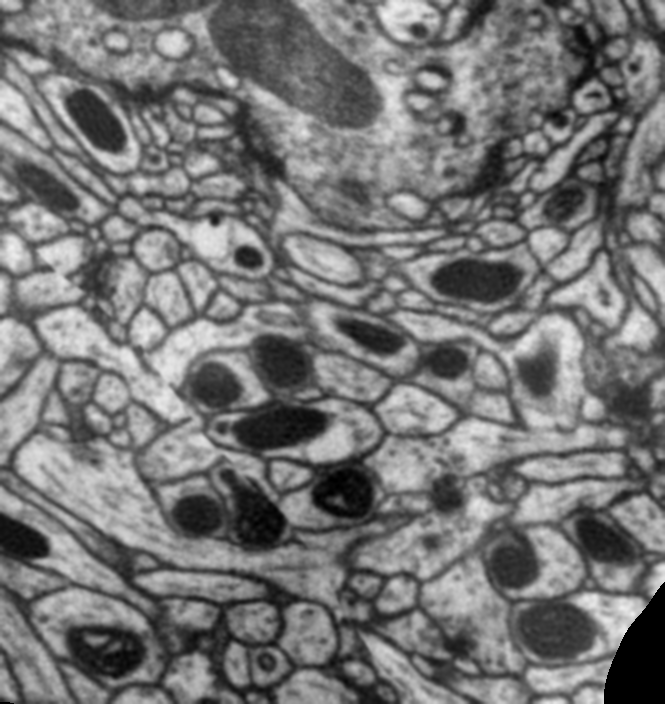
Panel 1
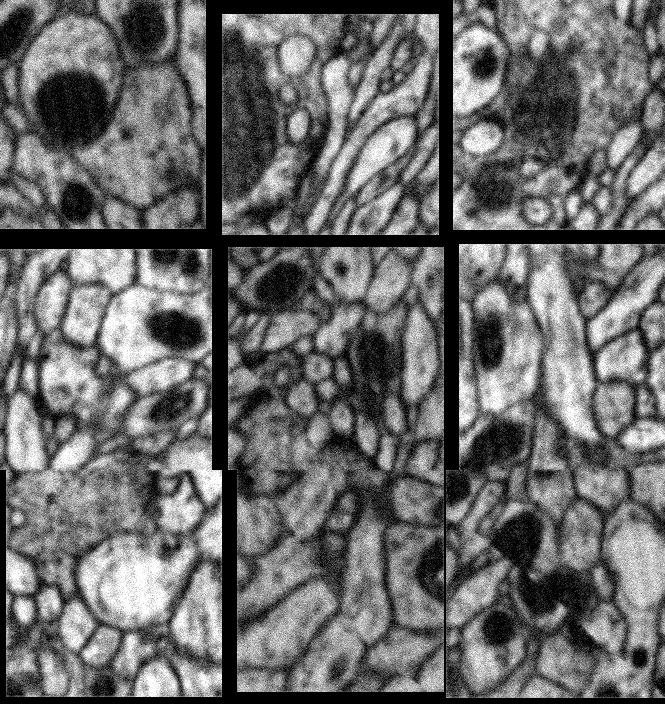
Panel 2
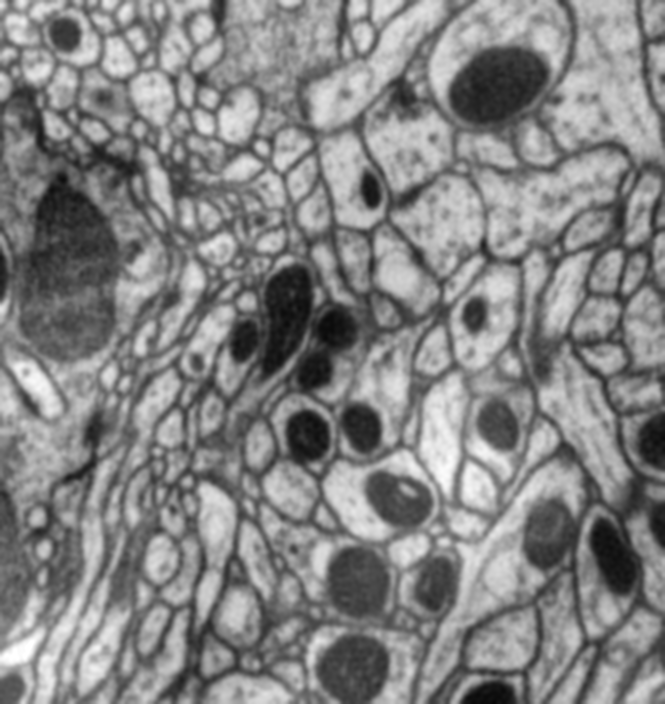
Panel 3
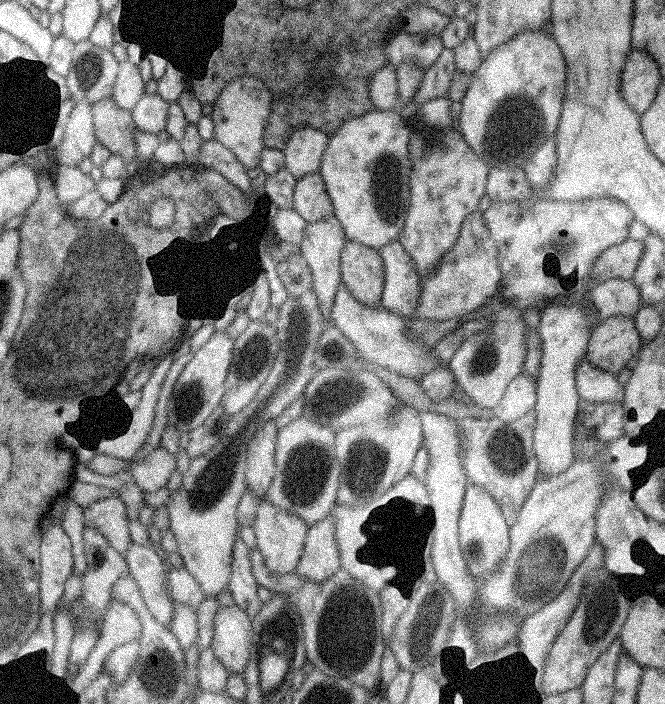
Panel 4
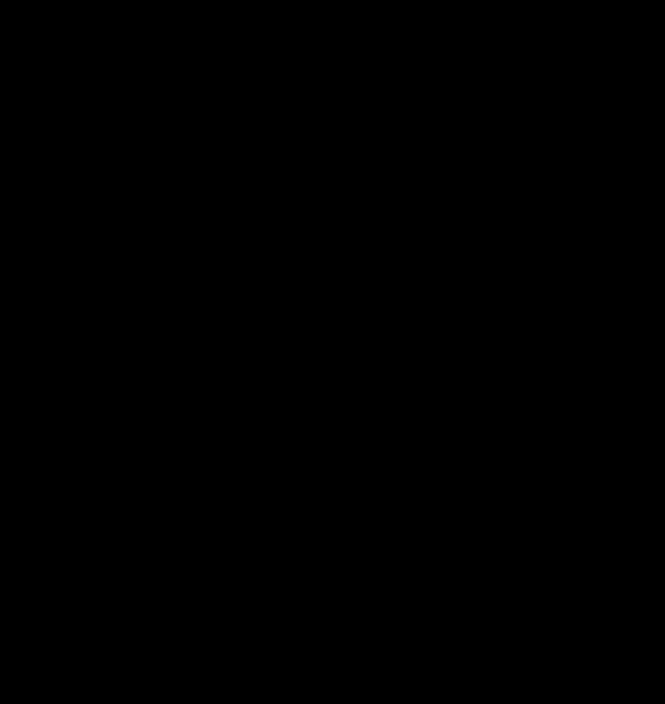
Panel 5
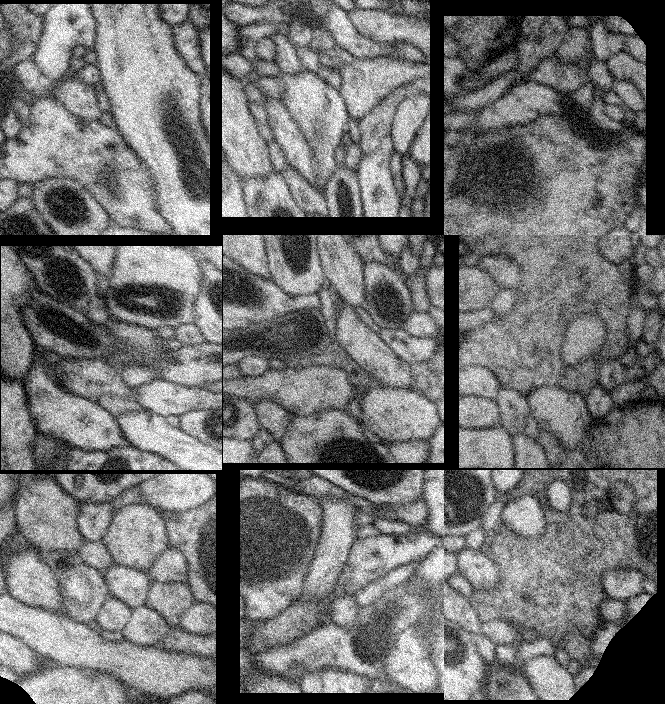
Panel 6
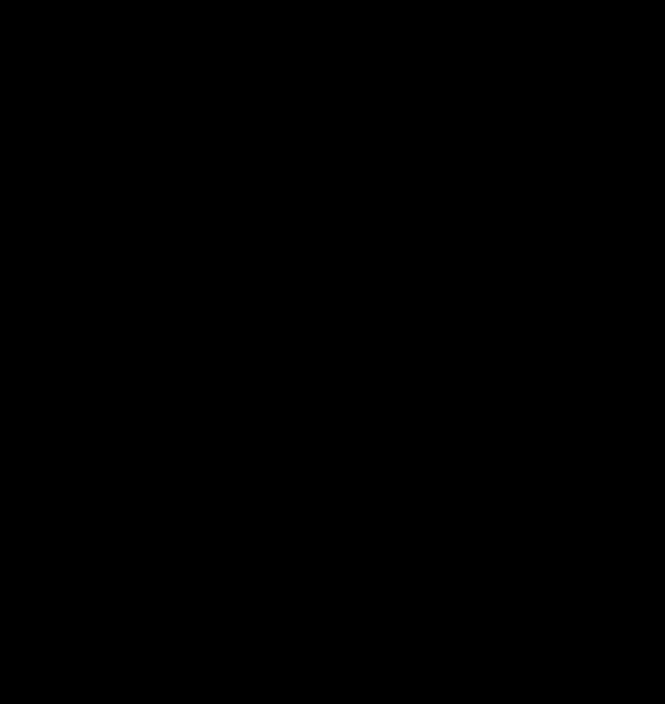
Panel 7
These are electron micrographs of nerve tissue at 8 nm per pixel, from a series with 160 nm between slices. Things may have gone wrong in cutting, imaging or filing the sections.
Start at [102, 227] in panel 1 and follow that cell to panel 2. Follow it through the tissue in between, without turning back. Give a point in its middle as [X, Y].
[38, 267]

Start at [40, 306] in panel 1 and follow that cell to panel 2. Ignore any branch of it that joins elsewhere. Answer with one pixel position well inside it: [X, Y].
[25, 447]

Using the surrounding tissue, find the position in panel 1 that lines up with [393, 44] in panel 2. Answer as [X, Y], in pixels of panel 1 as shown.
[188, 134]

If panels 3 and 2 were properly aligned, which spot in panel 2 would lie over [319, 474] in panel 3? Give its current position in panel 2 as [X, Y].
[107, 311]

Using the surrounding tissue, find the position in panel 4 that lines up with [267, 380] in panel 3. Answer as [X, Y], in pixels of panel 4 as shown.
[270, 411]

